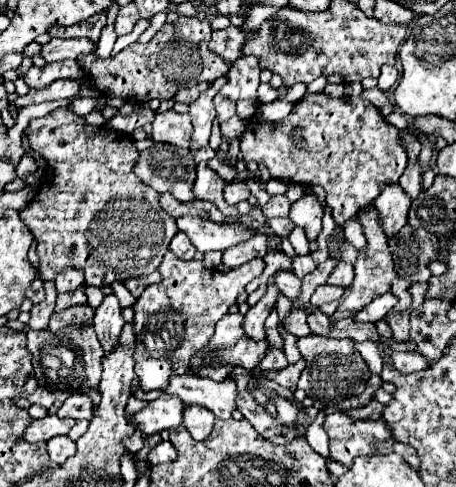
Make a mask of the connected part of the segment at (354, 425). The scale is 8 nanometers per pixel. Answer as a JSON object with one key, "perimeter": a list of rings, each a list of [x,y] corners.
{"perimeter":[[[337,411],[337,413],[331,413],[327,415],[325,423],[323,423],[327,435],[329,435],[329,449],[331,449],[331,459],[333,461],[339,461],[347,467],[353,465],[353,459],[359,457],[359,455],[385,455],[385,453],[399,453],[413,469],[419,469],[419,457],[415,453],[413,447],[409,445],[403,445],[403,443],[397,443],[393,437],[391,437],[391,431],[389,427],[385,425],[383,419],[377,419],[377,421],[371,421],[371,419],[351,419],[347,417],[345,413]]]}

